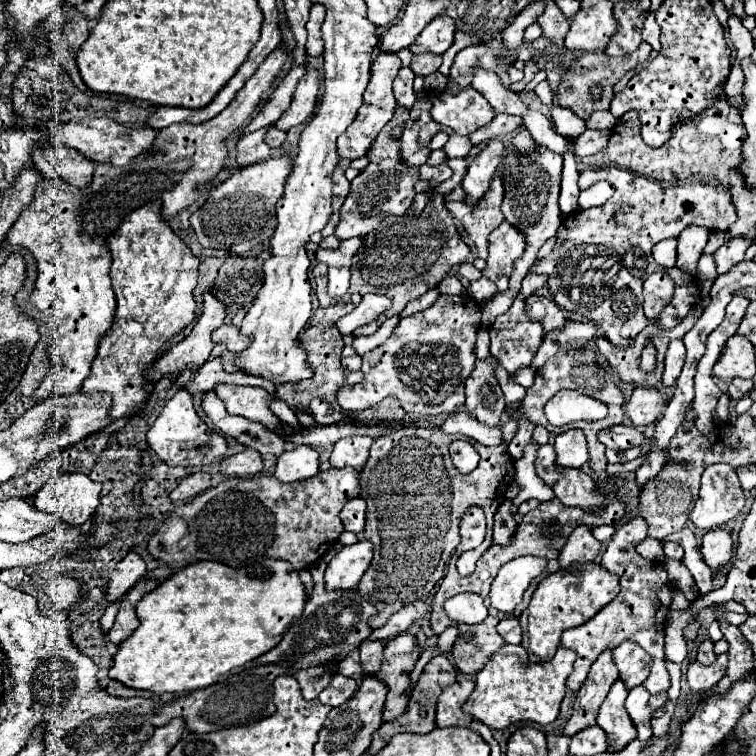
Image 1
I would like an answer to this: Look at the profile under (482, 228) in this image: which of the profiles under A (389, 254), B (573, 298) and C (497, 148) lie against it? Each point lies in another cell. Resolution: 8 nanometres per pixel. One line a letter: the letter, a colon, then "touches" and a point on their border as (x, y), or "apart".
A: touches (447, 209)
B: apart
C: touches (482, 195)

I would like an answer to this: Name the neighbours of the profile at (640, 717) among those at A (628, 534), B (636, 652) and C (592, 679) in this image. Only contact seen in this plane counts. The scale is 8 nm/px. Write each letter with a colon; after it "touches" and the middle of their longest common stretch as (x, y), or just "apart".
A: touches (646, 689)
B: touches (635, 686)
C: apart

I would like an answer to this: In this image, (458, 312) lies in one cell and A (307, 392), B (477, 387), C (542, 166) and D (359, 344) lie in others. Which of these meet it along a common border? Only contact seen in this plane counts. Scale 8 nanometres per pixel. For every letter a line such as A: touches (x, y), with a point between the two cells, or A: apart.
A: touches (341, 388)
B: touches (466, 380)
C: touches (481, 314)
D: touches (384, 341)

